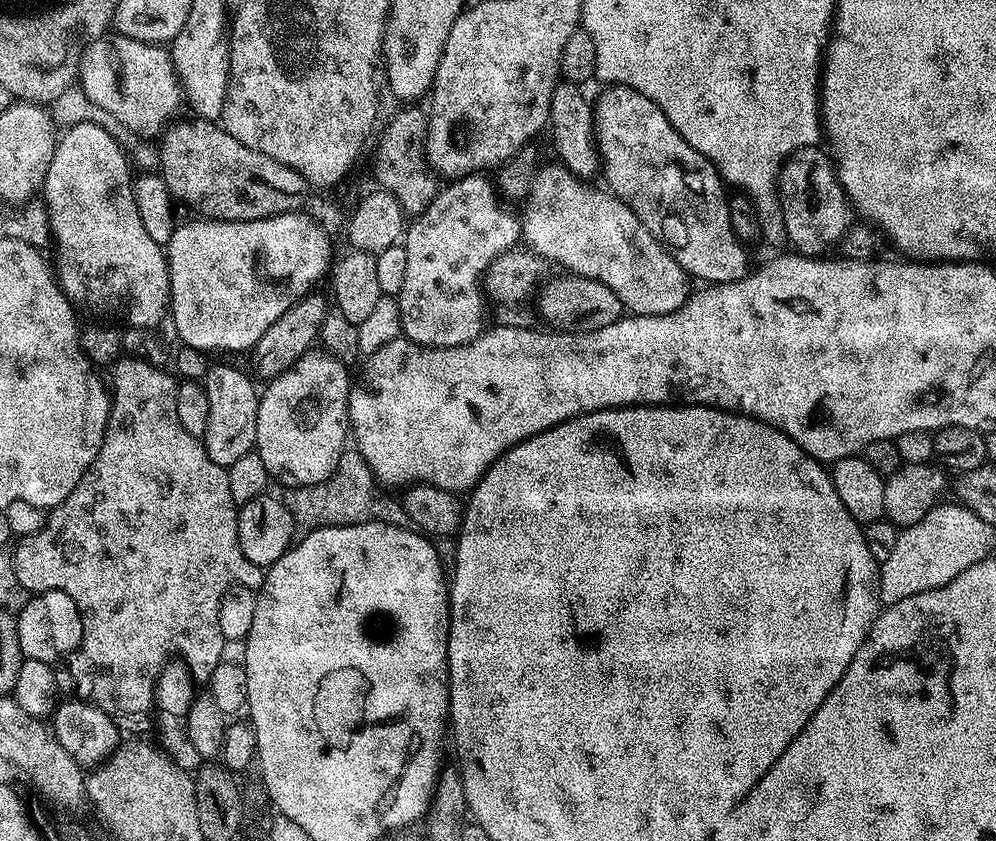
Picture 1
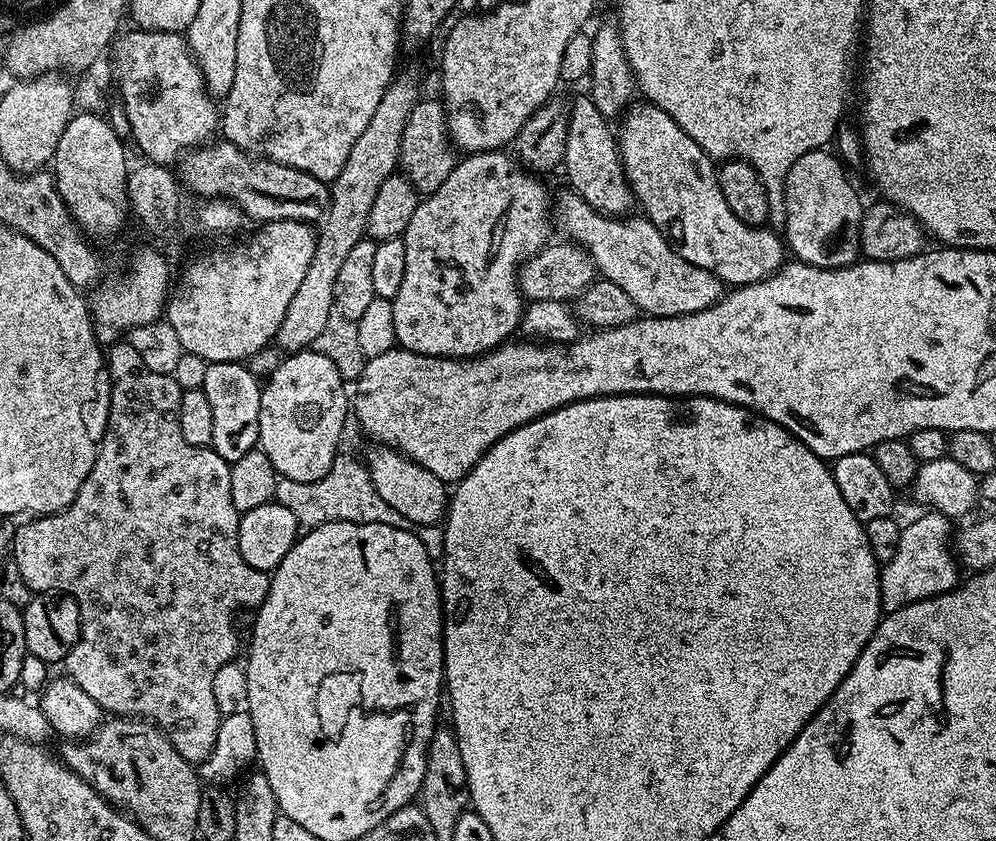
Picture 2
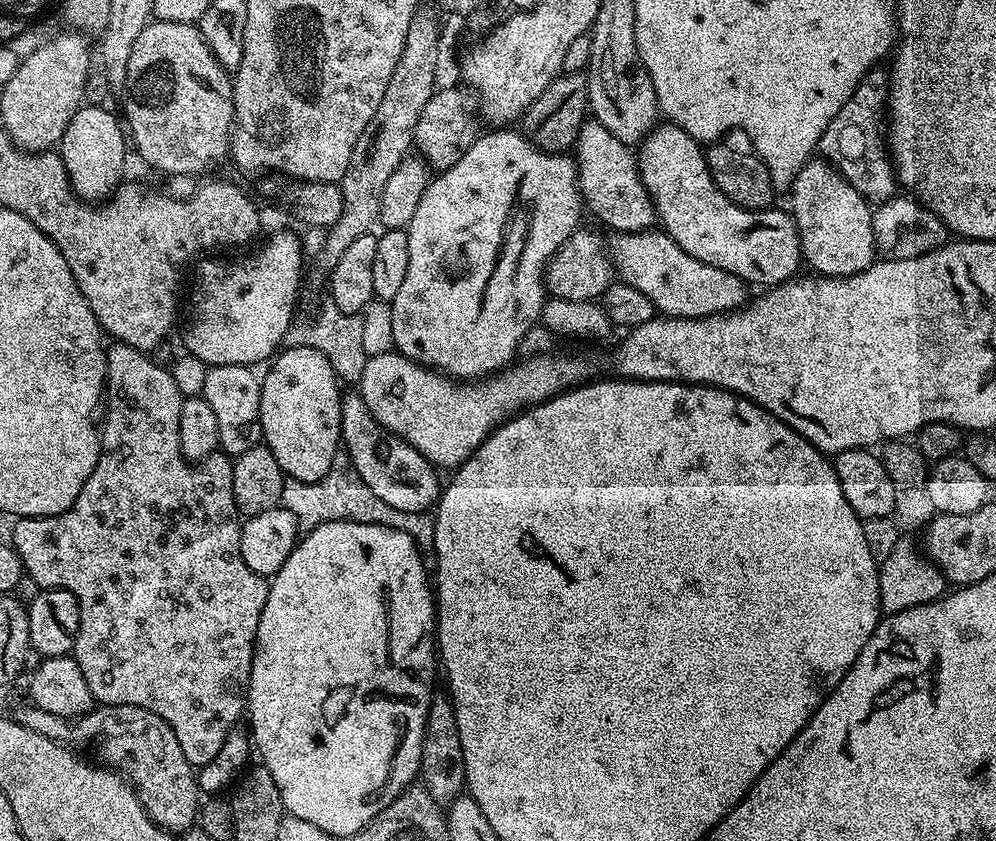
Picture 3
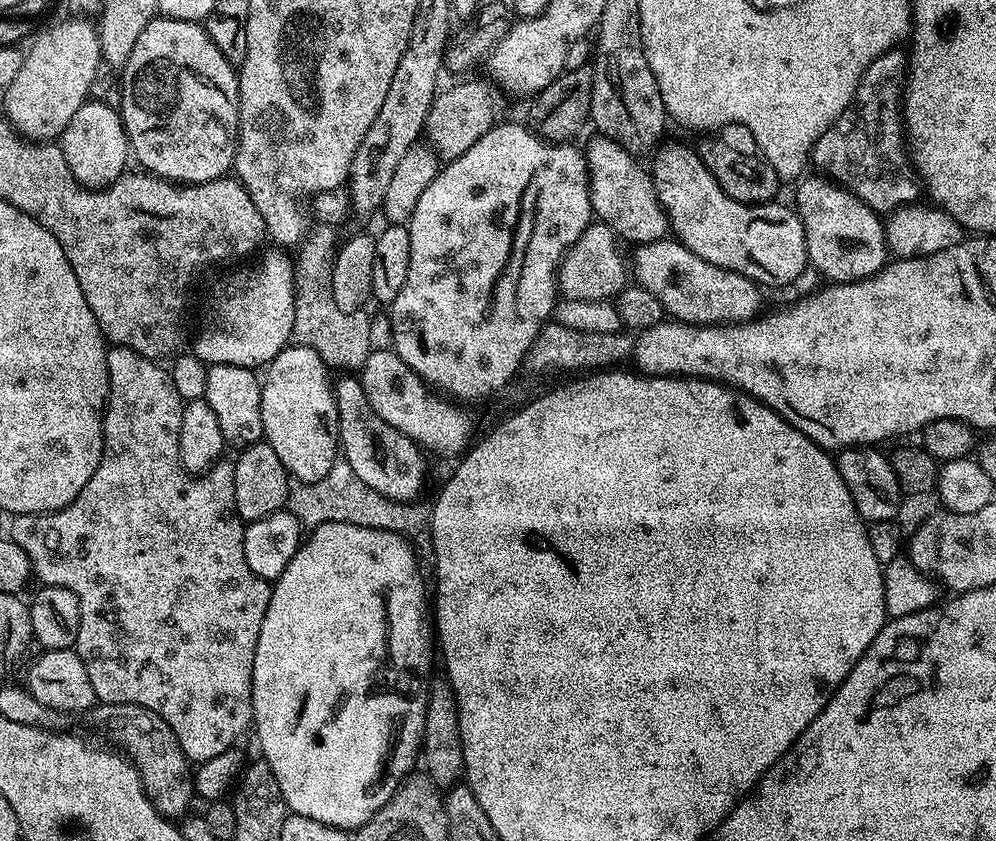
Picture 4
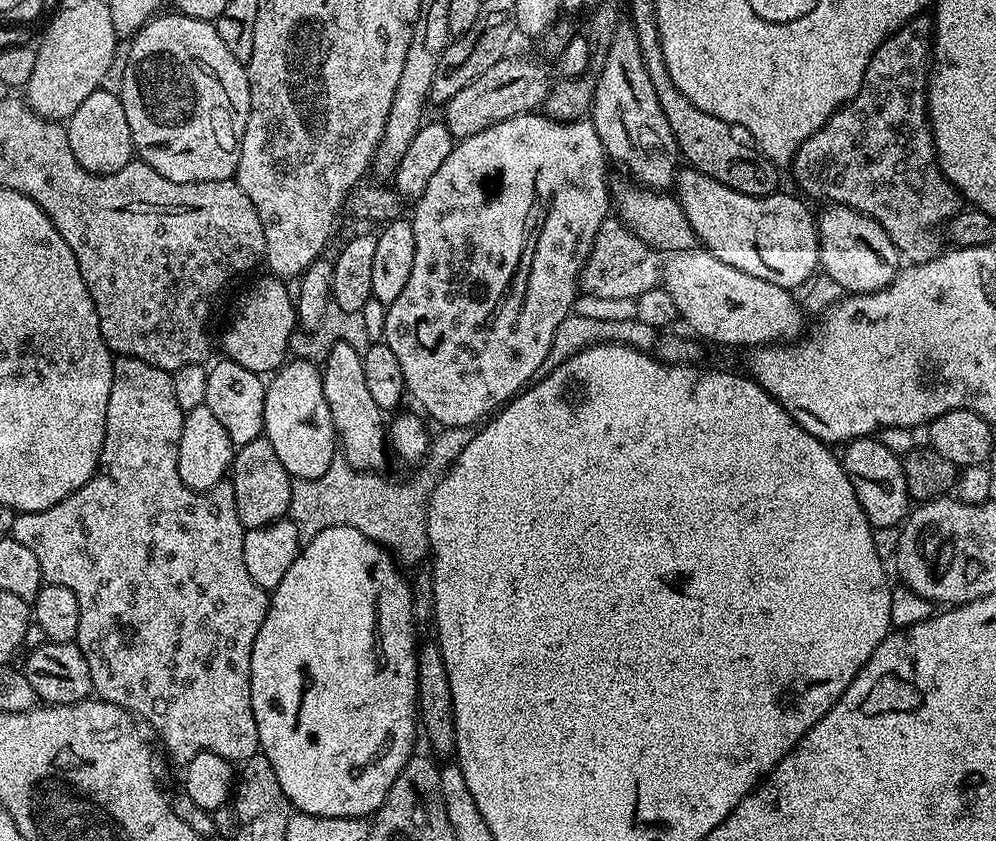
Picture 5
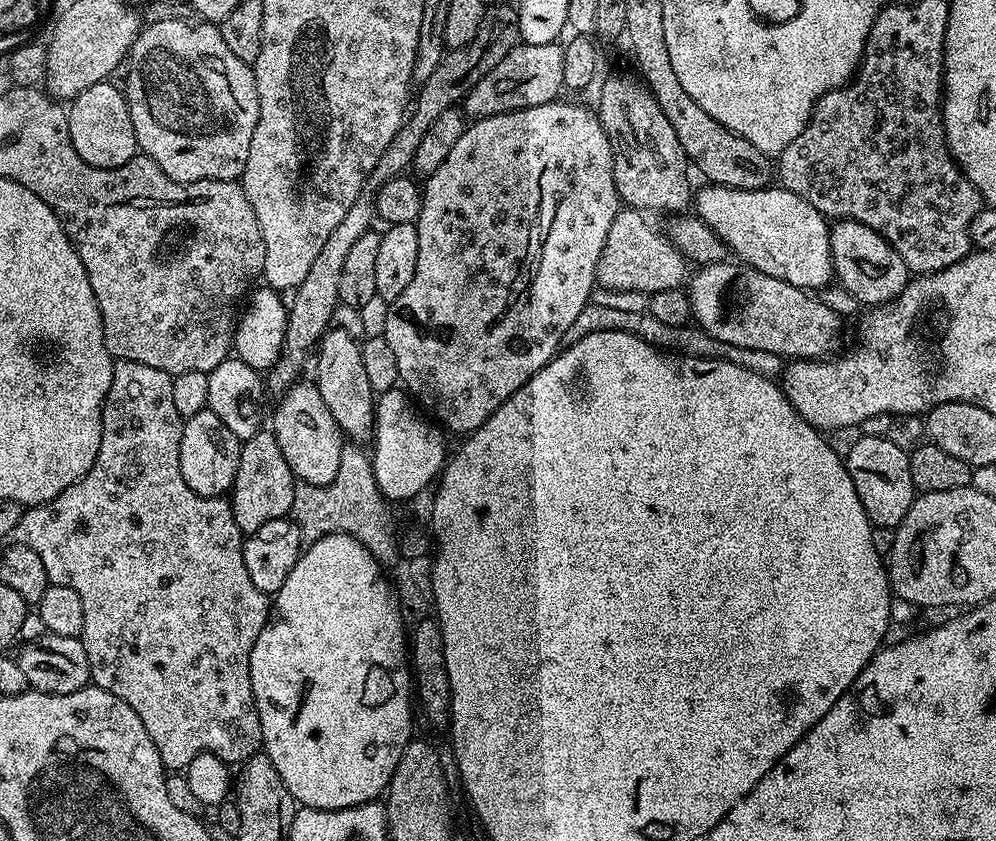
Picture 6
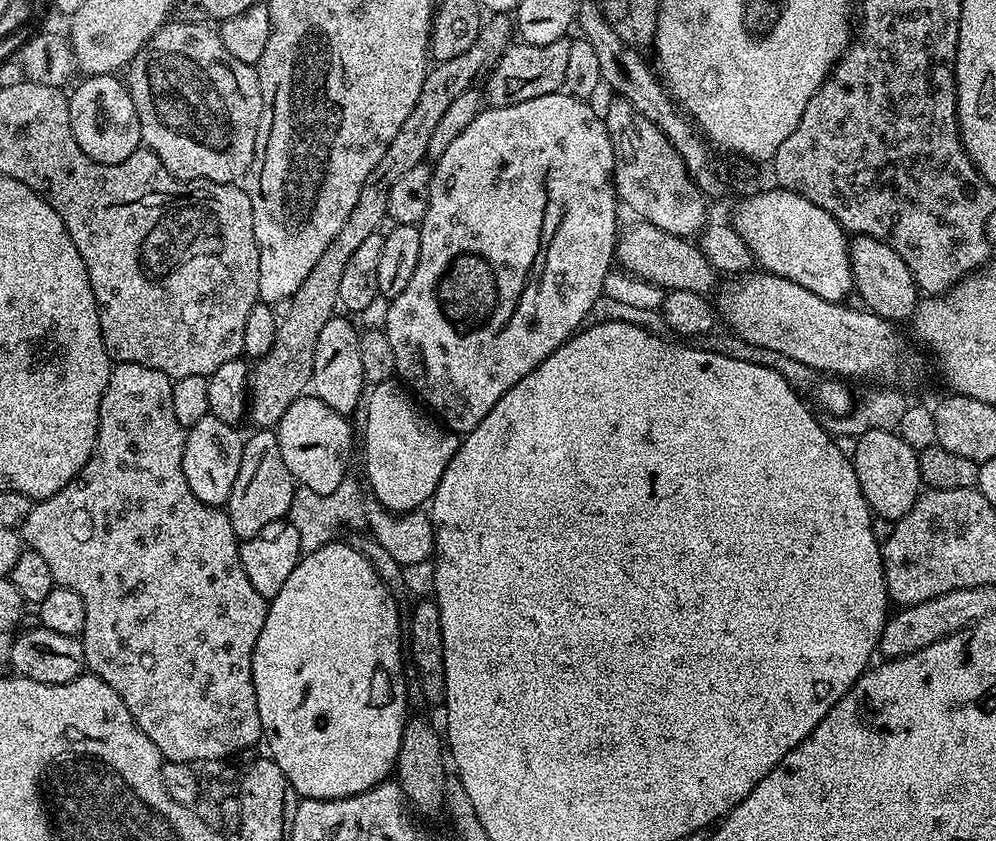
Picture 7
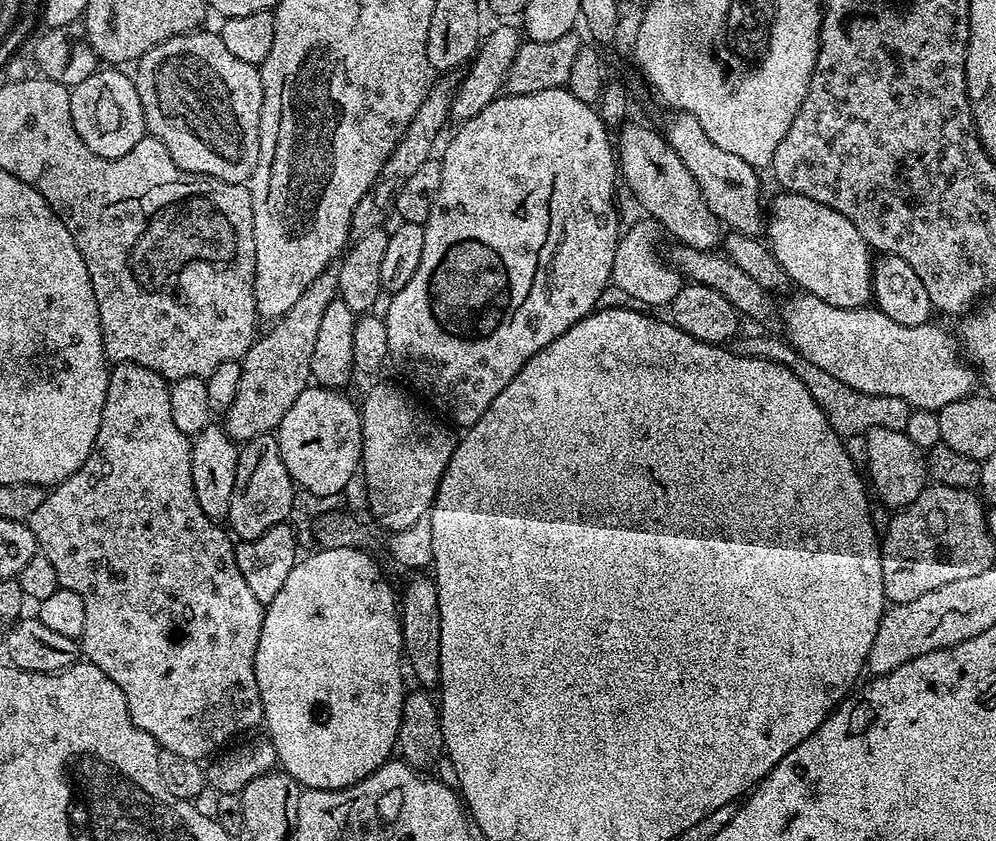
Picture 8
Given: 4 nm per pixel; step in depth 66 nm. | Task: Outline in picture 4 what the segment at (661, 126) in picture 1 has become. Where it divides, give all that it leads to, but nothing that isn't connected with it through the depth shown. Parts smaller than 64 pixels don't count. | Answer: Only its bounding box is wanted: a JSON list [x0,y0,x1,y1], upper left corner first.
[651,144,809,289]

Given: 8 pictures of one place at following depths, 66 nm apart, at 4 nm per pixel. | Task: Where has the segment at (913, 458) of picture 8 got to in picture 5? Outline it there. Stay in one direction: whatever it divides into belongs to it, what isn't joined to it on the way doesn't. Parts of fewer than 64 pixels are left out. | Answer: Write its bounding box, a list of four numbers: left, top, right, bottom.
[842,436,910,528]

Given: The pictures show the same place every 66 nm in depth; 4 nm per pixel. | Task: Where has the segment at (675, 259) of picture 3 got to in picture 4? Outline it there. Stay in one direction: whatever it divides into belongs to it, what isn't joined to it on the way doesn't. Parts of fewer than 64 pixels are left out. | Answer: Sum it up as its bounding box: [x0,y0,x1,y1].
[634,238,761,326]

